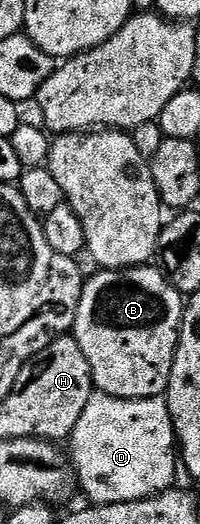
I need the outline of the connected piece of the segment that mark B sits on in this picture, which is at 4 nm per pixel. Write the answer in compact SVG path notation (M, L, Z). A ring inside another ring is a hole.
M158 266L98 270L95 273L82 285L80 306L72 329L74 339L80 342L80 350L84 350L84 358L88 358L88 366L92 366L95 389L121 399L163 395L170 381L182 330L183 293L170 283L169 276Z

